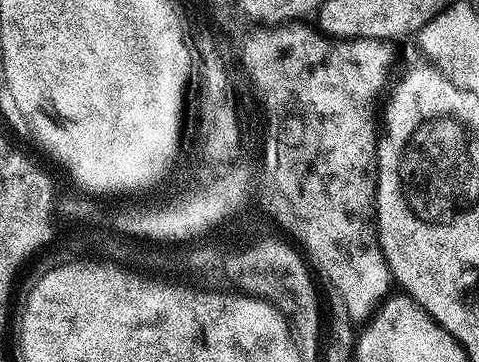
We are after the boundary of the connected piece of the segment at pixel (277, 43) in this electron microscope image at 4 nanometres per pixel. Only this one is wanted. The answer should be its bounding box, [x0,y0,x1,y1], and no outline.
[247,20,395,324]

